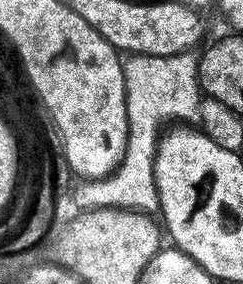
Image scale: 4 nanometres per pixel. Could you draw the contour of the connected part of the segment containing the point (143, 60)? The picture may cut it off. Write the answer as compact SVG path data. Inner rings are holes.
M196 51L177 53L173 56L130 55L123 63L123 79L126 90L126 148L114 173L104 178L81 180L71 190L73 200L80 211L98 210L101 207L138 210L153 214L158 211L159 197L153 176L159 126L173 120L183 124L200 121L199 106L203 93L199 86L199 60Z

